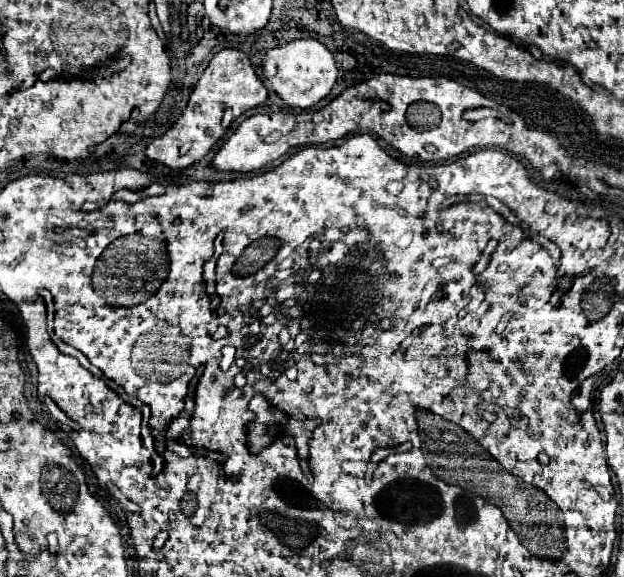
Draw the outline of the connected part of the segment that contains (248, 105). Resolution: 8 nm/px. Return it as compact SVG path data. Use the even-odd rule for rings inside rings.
M220 50L204 70L202 78L198 80L196 88L190 94L186 112L172 124L172 128L154 138L148 148L146 156L150 160L162 162L164 166L172 170L182 170L200 160L208 150L224 136L222 128L222 106L227 106L233 111L234 119L245 113L247 110L262 104L268 98L268 92L262 84L262 80L254 74L254 68L250 66L250 60L246 54L238 50ZM242 100L242 106L241 106Z

